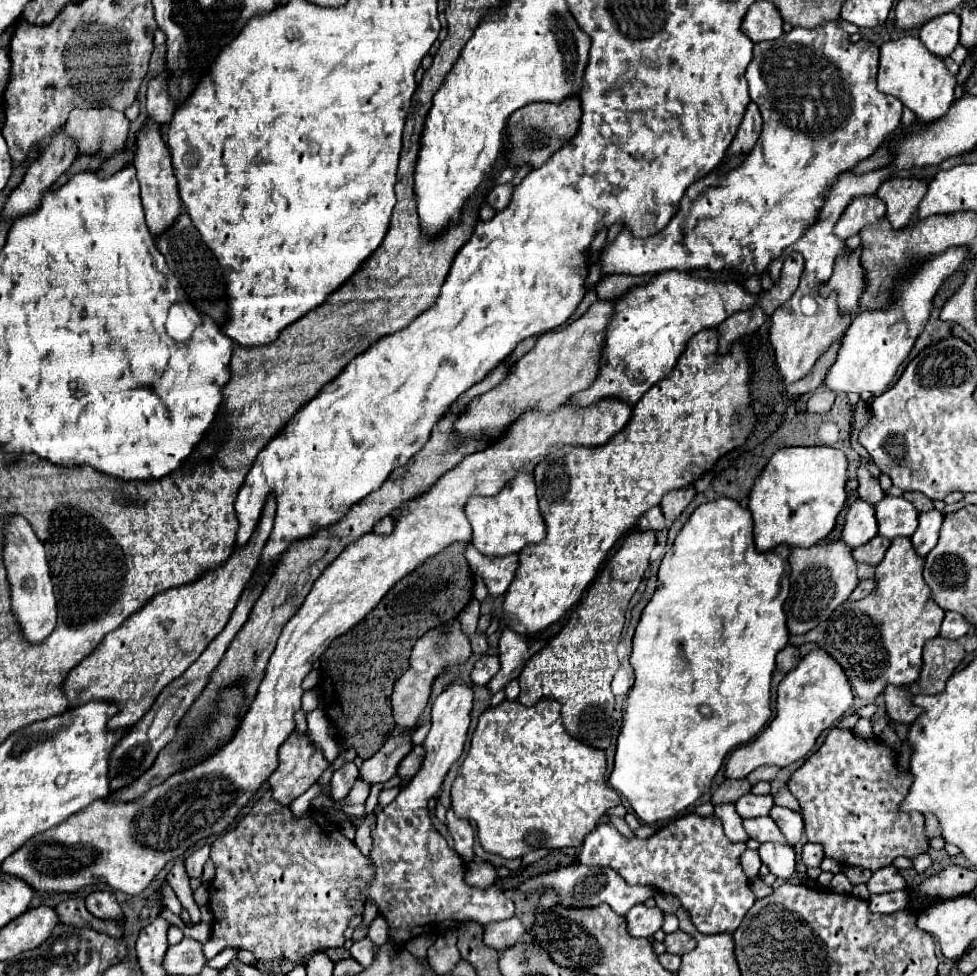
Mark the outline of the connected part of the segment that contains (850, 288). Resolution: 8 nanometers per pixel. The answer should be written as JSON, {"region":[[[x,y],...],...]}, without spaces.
{"region":[[[859,248],[855,254],[849,258],[841,258],[837,262],[837,270],[830,280],[821,283],[818,291],[822,296],[827,296],[828,292],[839,292],[839,306],[841,310],[851,310],[857,312],[857,302],[863,290],[863,270],[859,264]]]}

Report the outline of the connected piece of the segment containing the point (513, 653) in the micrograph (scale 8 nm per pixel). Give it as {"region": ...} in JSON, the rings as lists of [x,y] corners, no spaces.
{"region":[[[505,628],[499,638],[499,658],[501,658],[501,670],[491,678],[487,688],[491,694],[501,690],[509,678],[517,678],[525,666],[525,662],[543,646],[547,640],[531,640],[527,636],[521,636],[513,632],[511,628]]]}

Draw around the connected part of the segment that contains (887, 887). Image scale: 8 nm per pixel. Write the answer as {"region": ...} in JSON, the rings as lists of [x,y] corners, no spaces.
{"region":[[[885,866],[877,870],[871,880],[867,882],[867,888],[871,894],[883,894],[883,892],[895,892],[895,890],[905,890],[905,880],[899,874],[895,866]]]}

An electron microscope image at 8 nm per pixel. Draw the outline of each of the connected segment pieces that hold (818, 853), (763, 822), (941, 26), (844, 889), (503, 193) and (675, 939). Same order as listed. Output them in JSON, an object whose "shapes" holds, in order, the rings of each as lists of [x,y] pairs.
{"shapes":[[[[807,842],[803,846],[803,852],[801,852],[801,860],[805,866],[819,866],[821,860],[823,860],[823,850],[817,846],[817,844],[811,844]]],[[[759,816],[759,818],[749,818],[743,820],[743,828],[749,834],[749,838],[757,840],[757,842],[785,842],[781,830],[777,828],[777,824],[769,818],[769,816]]],[[[947,12],[929,20],[923,24],[919,38],[935,56],[949,56],[959,42],[959,16]]],[[[843,872],[835,874],[829,886],[831,886],[831,890],[837,892],[837,894],[849,894],[849,892],[851,892],[851,882],[847,880],[847,876],[845,876]]],[[[509,182],[509,184],[495,184],[495,186],[489,190],[485,202],[487,202],[491,208],[495,208],[495,210],[503,210],[503,208],[509,204],[509,200],[511,200],[511,192],[513,192],[513,184],[511,184],[511,182]]],[[[675,930],[665,936],[665,946],[667,946],[667,952],[671,952],[671,954],[691,952],[695,948],[695,944],[697,944],[695,938],[683,930]]]]}

